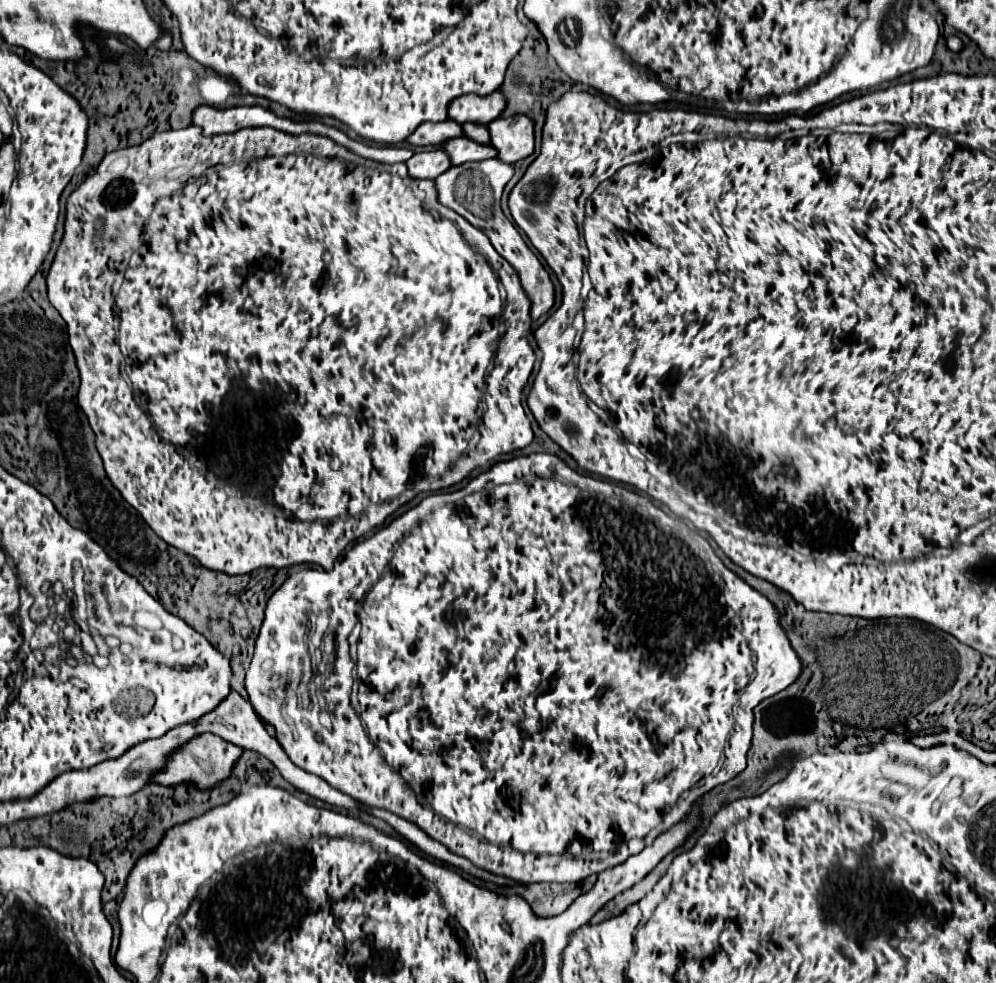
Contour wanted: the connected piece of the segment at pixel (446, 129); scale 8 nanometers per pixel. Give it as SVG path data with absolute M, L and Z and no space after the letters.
M444 120L444 122L422 122L414 134L410 134L406 140L412 146L430 146L430 144L442 144L448 138L462 136L462 126L454 120Z

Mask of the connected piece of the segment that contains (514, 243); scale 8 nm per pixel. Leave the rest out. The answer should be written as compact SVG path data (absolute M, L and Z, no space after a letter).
M490 158L490 160L482 160L482 162L468 162L468 164L460 164L460 166L450 166L444 174L440 174L434 180L434 184L436 184L436 192L438 192L438 202L442 202L442 206L458 212L472 226L480 228L488 236L488 240L492 242L494 250L502 258L506 258L510 262L510 266L518 272L522 288L524 288L526 296L530 298L530 318L538 320L554 304L554 286L550 282L548 272L544 270L544 266L540 264L536 254L524 244L522 236L512 226L512 222L508 222L506 216L502 220L500 198L502 198L504 186L512 178L512 174L514 174L514 168L510 164L506 164L498 158Z

